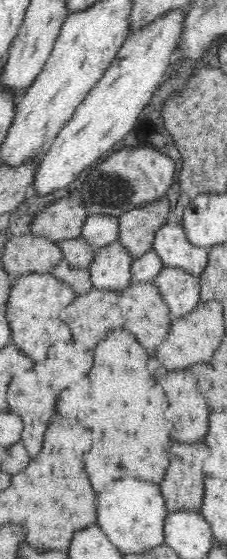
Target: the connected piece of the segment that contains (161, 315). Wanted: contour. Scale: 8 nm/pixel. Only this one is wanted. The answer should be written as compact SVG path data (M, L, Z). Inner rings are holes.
M141 282L127 284L127 288L95 288L89 292L80 292L75 296L75 300L71 304L67 304L61 309L59 316L64 323L73 330L73 338L75 344L85 346L85 348L95 348L95 344L99 344L99 340L103 340L103 336L107 332L111 332L111 328L123 328L127 332L131 332L131 336L135 336L135 340L139 340L139 344L143 348L157 348L159 342L167 336L167 328L169 328L172 319L169 316L169 307L161 297L158 287L154 282Z

